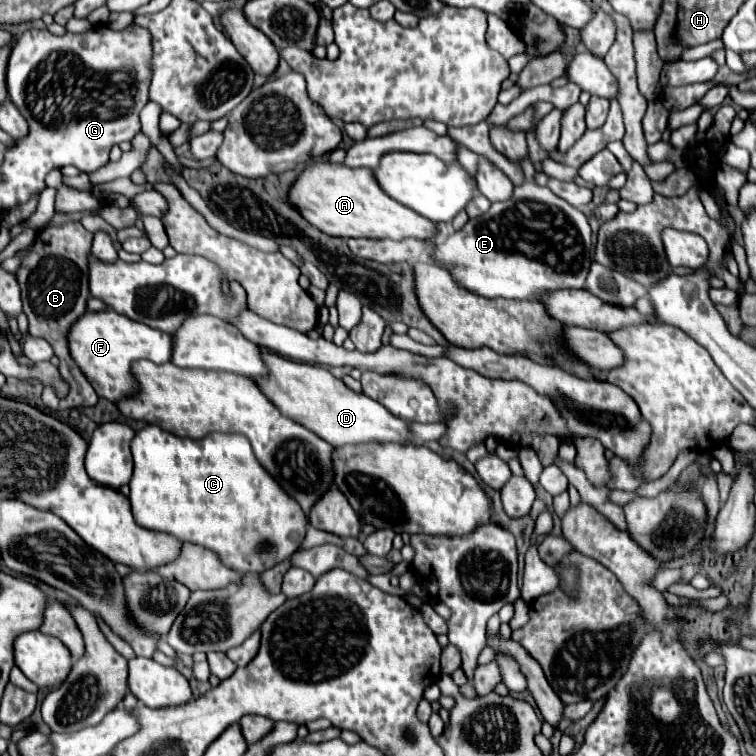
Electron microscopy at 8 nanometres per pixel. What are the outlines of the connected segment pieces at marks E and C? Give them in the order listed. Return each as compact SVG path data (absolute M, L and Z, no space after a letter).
M530 155L524 157L522 167L524 167L528 179L526 179L520 187L514 187L512 197L506 199L506 201L502 201L502 203L494 203L494 205L490 207L490 211L484 213L480 219L470 219L462 231L456 231L456 233L450 235L444 243L436 245L436 247L434 247L434 253L432 253L432 259L436 261L436 265L452 271L452 273L456 275L456 279L460 279L460 283L464 283L464 287L468 287L470 291L476 291L476 295L484 295L484 297L488 297L488 299L498 299L498 297L500 297L500 299L518 299L518 301L522 301L522 299L538 301L538 299L542 299L542 297L546 297L546 295L550 295L550 293L554 293L554 291L562 291L562 289L584 289L584 287L586 287L586 277L588 277L588 271L590 271L590 261L592 261L592 257L594 257L594 247L592 247L592 239L590 239L590 225L588 225L586 215L584 215L580 209L574 209L572 205L564 203L564 199L556 197L550 189L538 187L538 185L534 183L532 177L534 177L534 171L536 171L536 169L534 169L534 163L532 163Z
M144 425L132 439L134 473L130 479L130 505L136 523L150 531L170 533L180 541L204 545L220 555L224 565L260 575L288 559L302 543L306 519L300 505L288 499L280 485L256 463L248 439L242 435L210 433L202 439L182 439L156 425Z

